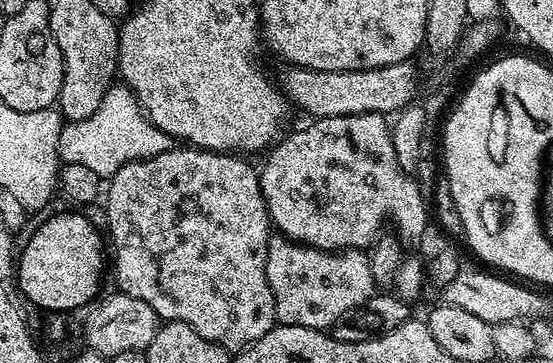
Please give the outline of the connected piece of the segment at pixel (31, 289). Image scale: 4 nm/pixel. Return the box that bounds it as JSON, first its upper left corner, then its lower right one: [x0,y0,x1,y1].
[16,212,104,313]

